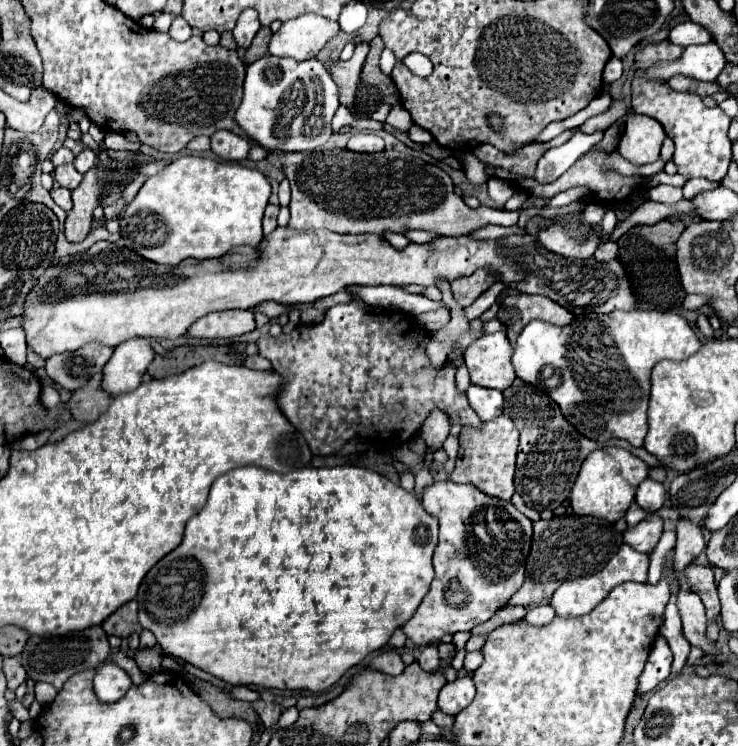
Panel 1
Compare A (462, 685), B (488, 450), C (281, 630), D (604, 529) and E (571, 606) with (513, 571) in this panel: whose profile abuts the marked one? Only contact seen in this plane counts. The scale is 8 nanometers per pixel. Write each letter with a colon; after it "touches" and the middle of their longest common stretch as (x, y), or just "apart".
A: apart
B: touches (479, 490)
C: touches (432, 559)
D: touches (525, 565)
E: apart

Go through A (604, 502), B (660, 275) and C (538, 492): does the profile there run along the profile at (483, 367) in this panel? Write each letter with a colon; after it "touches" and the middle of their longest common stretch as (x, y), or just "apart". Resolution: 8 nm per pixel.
A: apart
B: apart
C: touches (510, 385)

